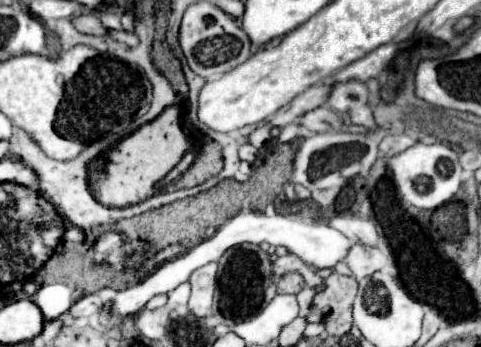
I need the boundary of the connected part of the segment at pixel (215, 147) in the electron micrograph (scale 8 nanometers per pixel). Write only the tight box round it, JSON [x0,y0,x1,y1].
[183,139,223,187]

